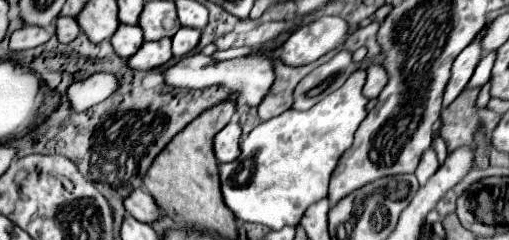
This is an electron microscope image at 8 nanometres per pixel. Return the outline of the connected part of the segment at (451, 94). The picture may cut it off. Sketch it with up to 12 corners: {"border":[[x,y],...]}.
{"border":[[482,37],[476,39],[456,57],[452,79],[444,93],[444,107],[468,85],[470,73],[484,55]]}

